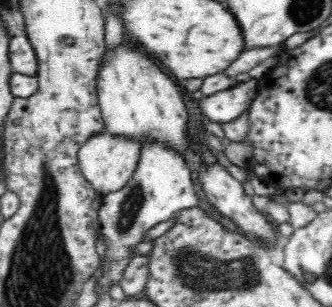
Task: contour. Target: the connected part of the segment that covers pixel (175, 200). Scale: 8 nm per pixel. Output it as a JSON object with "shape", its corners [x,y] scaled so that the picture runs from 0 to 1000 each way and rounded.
{"shape":[[[446,446],[428,469],[413,541],[383,599],[346,625],[319,632],[298,678],[298,752],[304,765],[319,769],[325,788],[316,827],[331,840],[331,870],[289,925],[325,941],[340,919],[358,919],[370,879],[404,837],[395,808],[425,788],[425,762],[446,756],[467,730],[515,713],[530,691],[593,674],[599,658],[599,638],[575,586],[575,554],[545,495],[461,446]]]}

